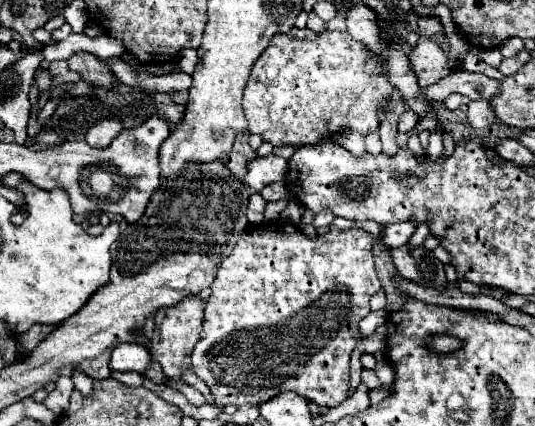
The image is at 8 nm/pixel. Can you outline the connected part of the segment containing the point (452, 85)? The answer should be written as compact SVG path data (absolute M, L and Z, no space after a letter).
M454 71L444 79L440 79L438 83L426 87L422 91L422 97L430 105L444 101L450 93L460 93L470 99L490 99L490 95L498 93L498 87L500 87L500 81L494 81L482 73Z

